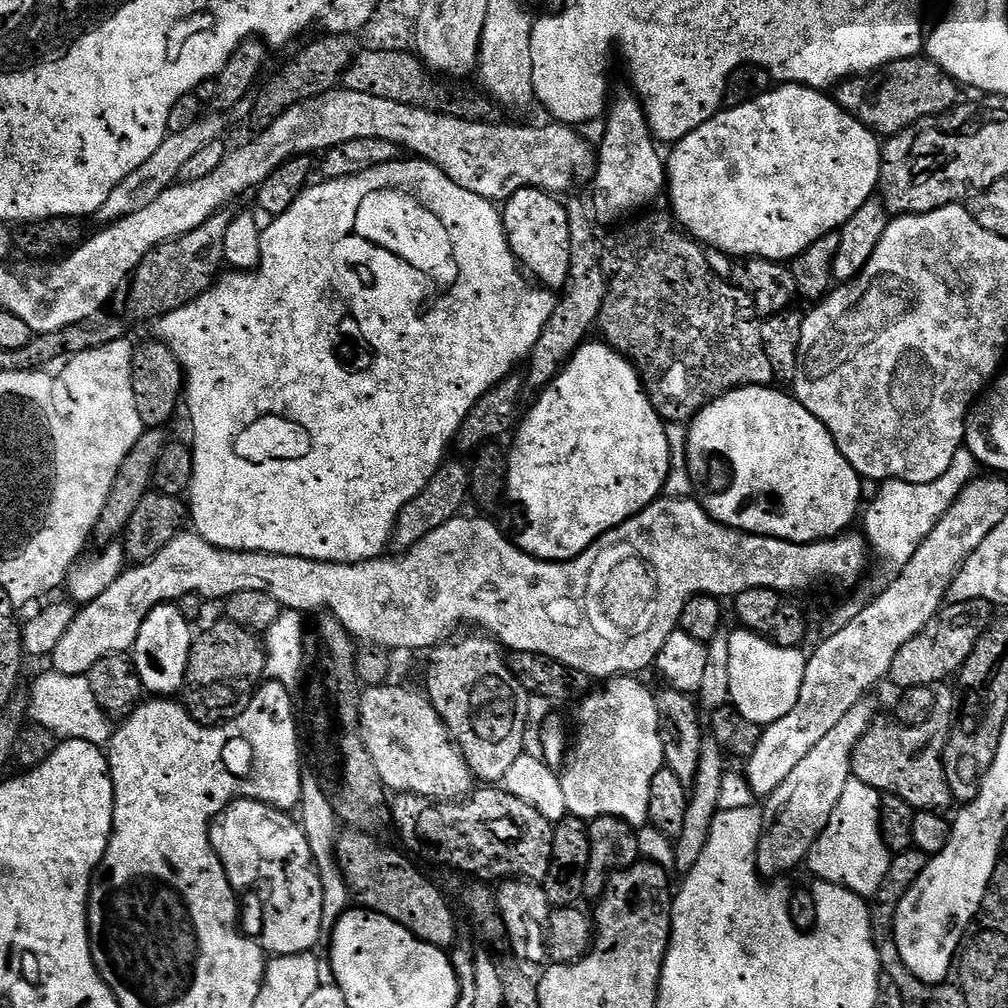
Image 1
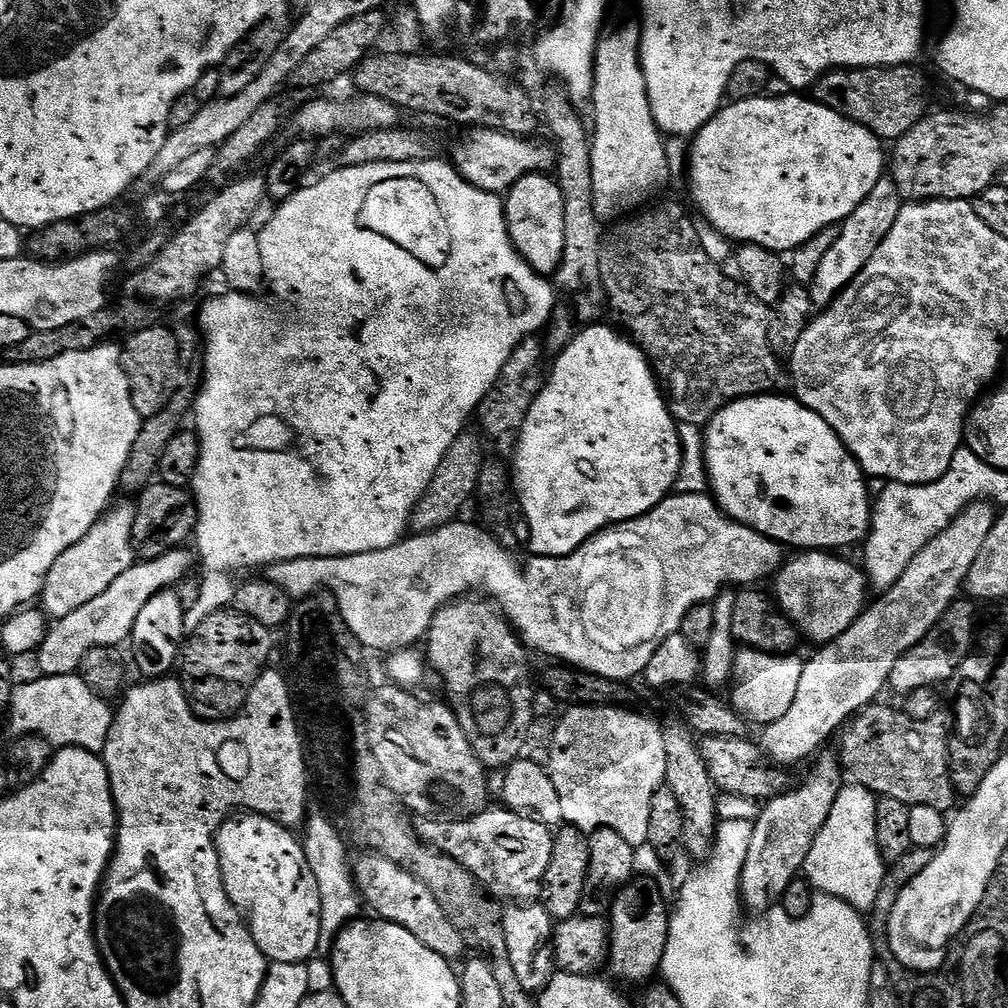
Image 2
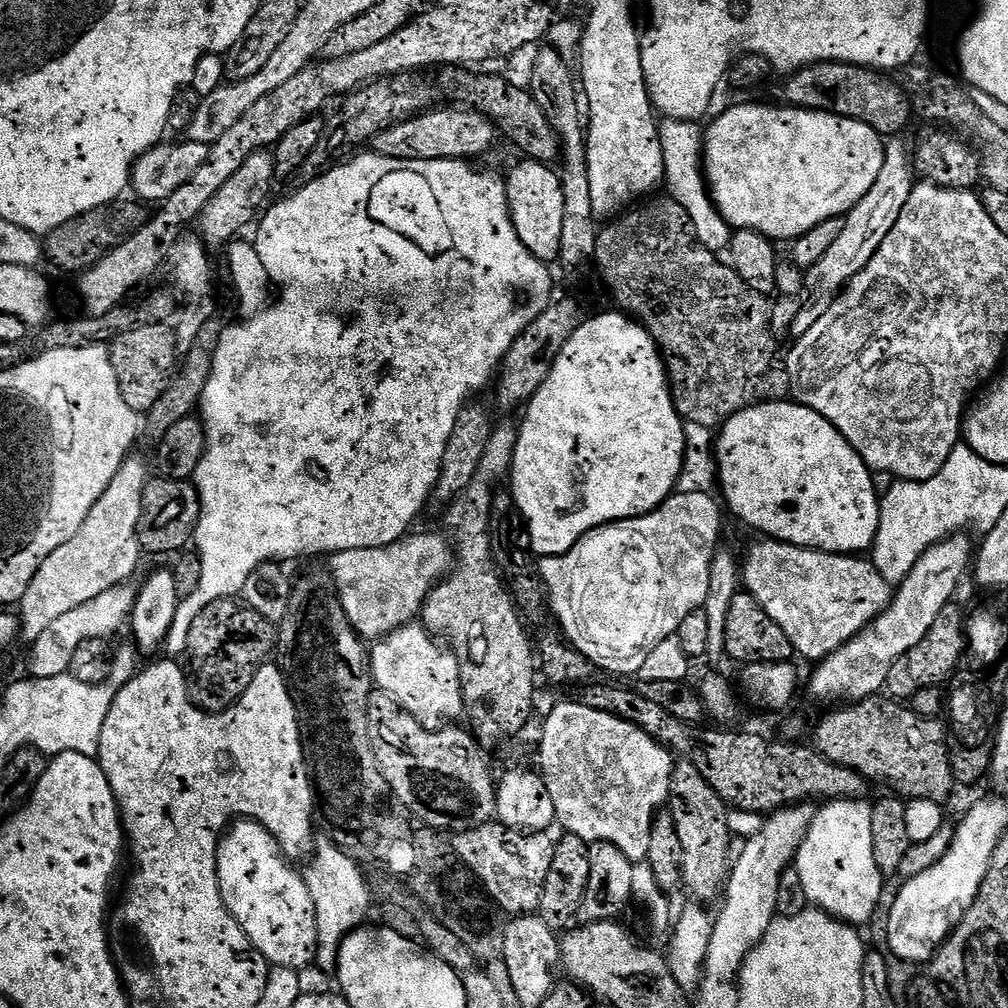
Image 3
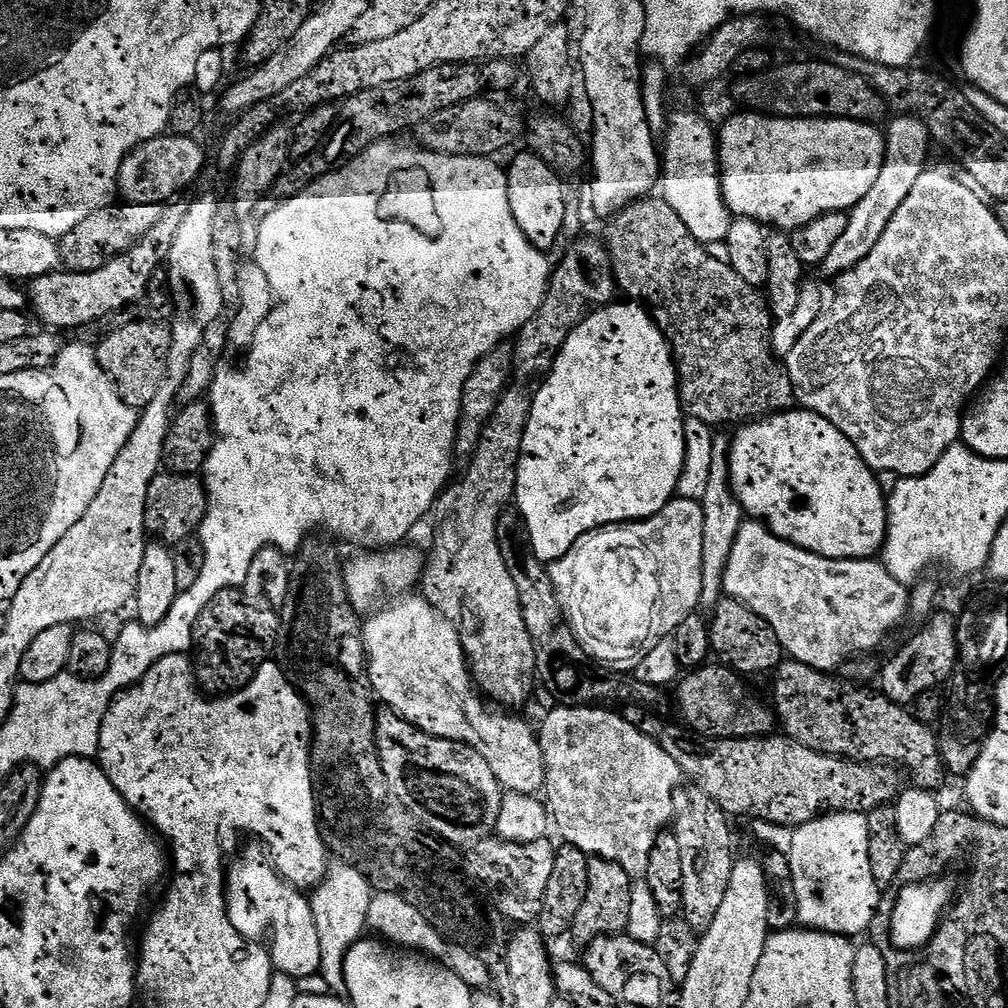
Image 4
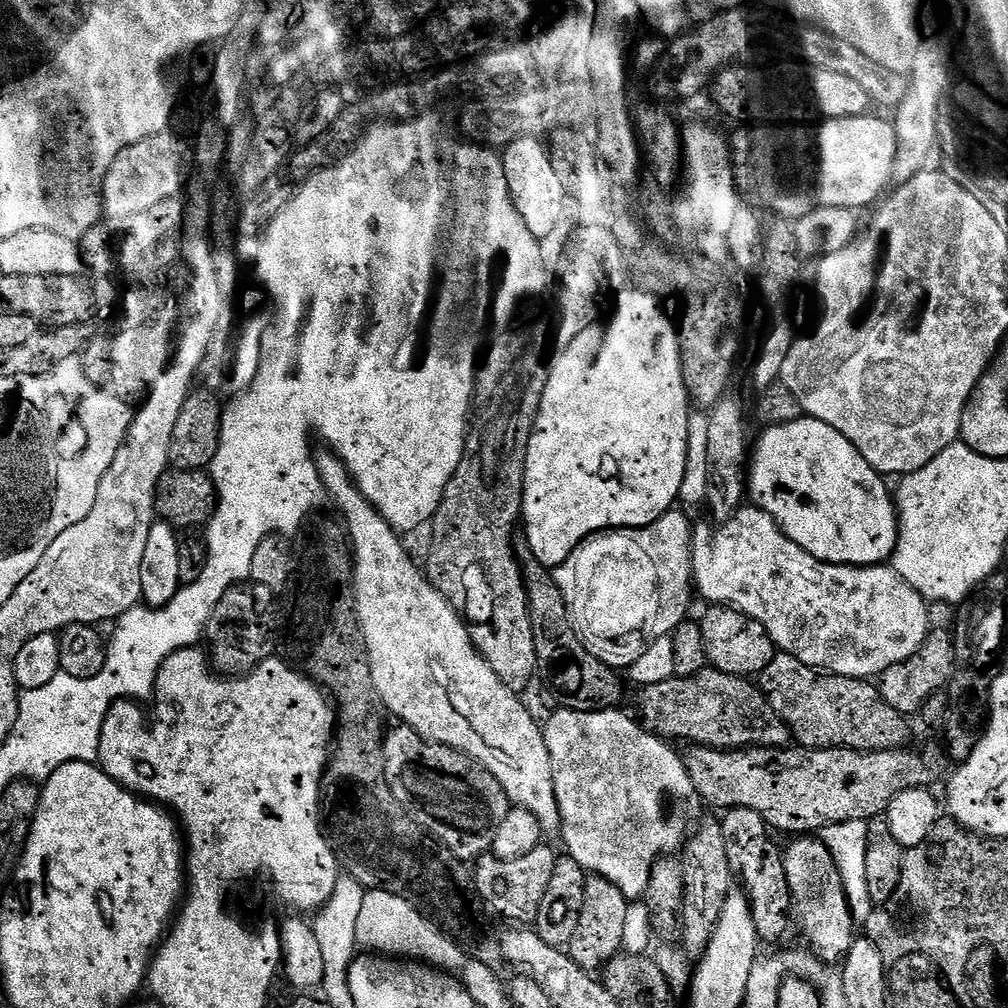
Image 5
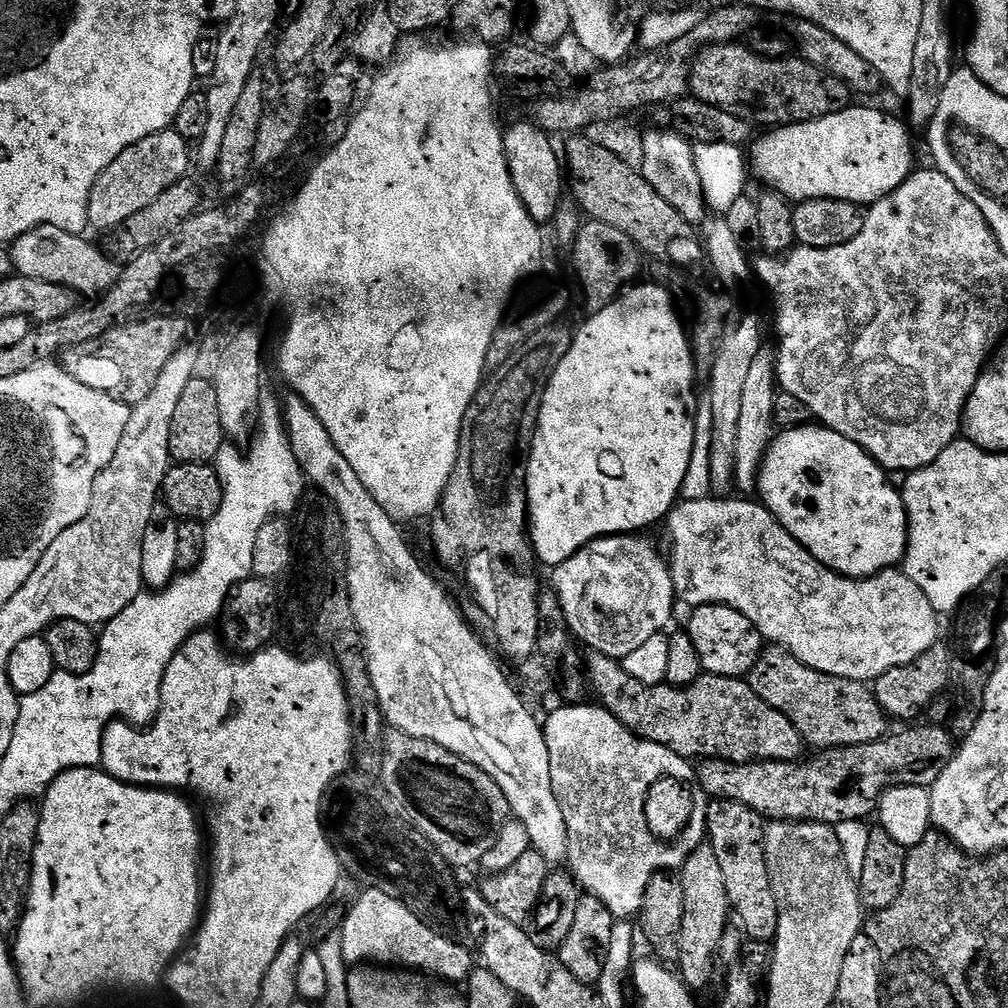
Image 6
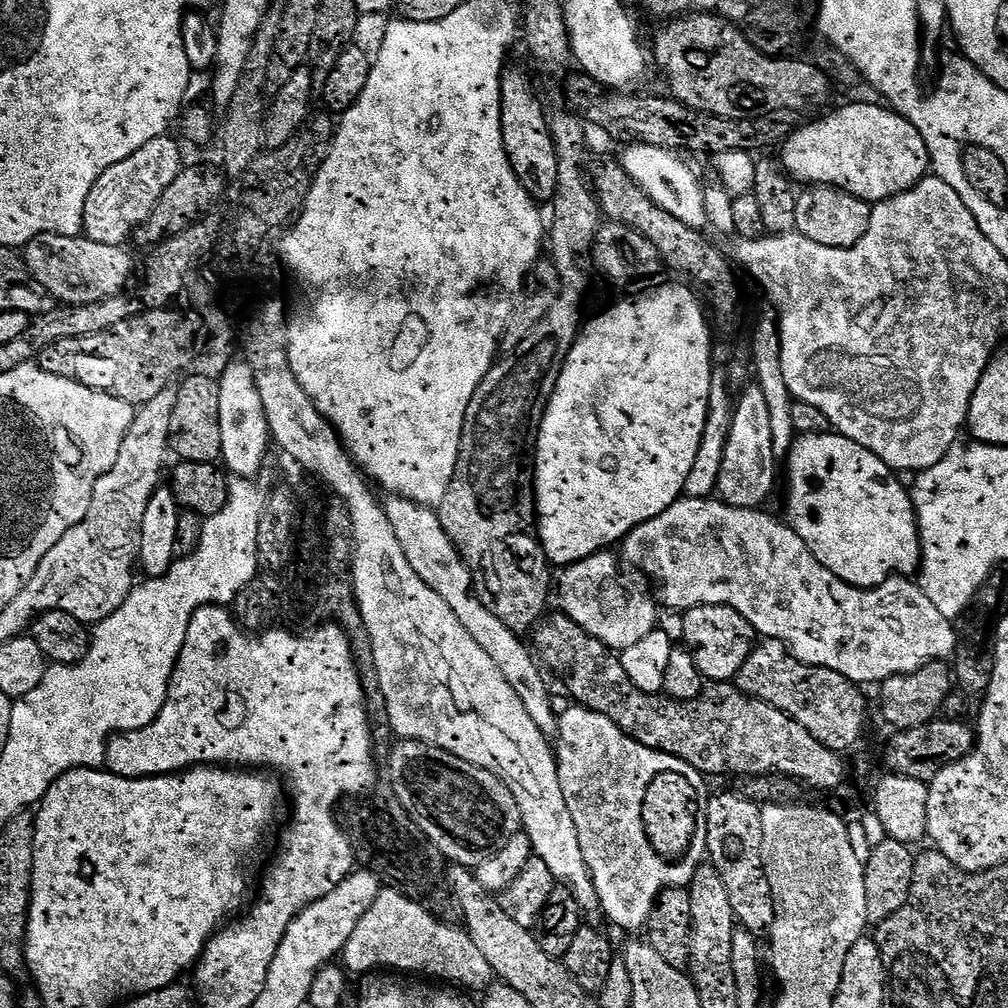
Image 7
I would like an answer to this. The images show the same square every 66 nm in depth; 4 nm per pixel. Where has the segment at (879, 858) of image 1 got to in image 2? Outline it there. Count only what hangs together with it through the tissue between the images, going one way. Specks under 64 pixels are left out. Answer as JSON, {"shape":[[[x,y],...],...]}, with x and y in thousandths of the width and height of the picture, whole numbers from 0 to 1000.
{"shape":[[[848,776],[836,779],[827,800],[824,801],[823,810],[815,819],[815,823],[809,829],[808,839],[804,841],[800,849],[800,855],[796,862],[797,868],[811,886],[825,888],[843,896],[854,905],[864,904],[869,897],[872,884],[880,876],[880,856],[874,849],[870,839],[868,826],[868,811],[870,807],[870,790]]]}

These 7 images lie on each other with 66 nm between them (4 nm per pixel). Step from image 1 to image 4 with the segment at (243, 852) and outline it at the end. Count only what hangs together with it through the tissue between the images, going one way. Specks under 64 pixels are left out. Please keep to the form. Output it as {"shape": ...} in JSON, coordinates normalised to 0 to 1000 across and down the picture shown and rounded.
{"shape":[[[257,840],[256,842],[244,841],[241,842],[242,849],[235,848],[224,865],[226,910],[232,923],[236,923],[236,927],[240,927],[245,933],[255,935],[261,934],[263,932],[261,929],[266,929],[264,939],[266,945],[270,947],[270,959],[274,964],[284,966],[289,972],[295,974],[301,974],[305,968],[313,969],[316,965],[319,954],[319,938],[315,938],[315,919],[312,919],[309,892],[299,882],[283,873],[274,864],[271,854],[264,851],[263,846]]]}

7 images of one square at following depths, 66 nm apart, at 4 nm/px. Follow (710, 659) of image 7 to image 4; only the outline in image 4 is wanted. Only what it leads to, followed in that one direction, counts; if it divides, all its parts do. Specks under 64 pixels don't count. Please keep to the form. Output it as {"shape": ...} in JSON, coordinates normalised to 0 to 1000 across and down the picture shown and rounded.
{"shape":[[[725,593],[715,594],[710,606],[705,610],[704,622],[706,625],[706,645],[707,648],[721,662],[735,669],[742,667],[762,667],[774,662],[780,654],[780,648],[776,637],[772,637],[772,629],[748,605],[744,605],[736,597]]]}

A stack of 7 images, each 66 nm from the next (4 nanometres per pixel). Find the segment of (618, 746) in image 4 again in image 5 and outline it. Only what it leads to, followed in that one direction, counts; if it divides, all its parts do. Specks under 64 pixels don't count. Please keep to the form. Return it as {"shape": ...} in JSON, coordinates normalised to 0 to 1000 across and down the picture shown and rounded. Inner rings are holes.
{"shape":[[[552,704],[545,712],[544,719],[539,719],[538,725],[546,744],[550,788],[556,805],[555,828],[560,829],[563,848],[567,849],[580,865],[603,872],[624,894],[634,894],[645,875],[645,863],[649,855],[656,849],[671,847],[678,842],[688,818],[695,813],[696,798],[691,793],[685,768],[676,754],[676,747],[667,743],[670,741],[666,737],[648,730],[642,722],[630,713],[627,715],[617,705]],[[663,786],[675,789],[667,794],[667,810],[659,807],[659,793]]]}

